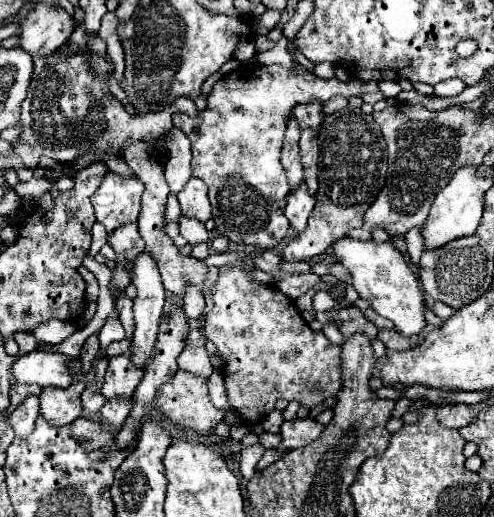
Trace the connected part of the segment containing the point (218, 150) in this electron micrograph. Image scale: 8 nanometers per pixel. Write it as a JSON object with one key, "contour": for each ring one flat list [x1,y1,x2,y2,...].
{"contour":[[247,63,241,65,239,69,223,75,215,85,213,91,207,99,207,107,197,115,189,117,185,113,173,113,173,125,181,129,189,139,191,139,191,151,193,151,193,175,201,179,209,187,209,201,213,207,213,221,217,231,227,237,231,243,237,245,247,245,255,247,261,251,275,249,281,241,287,237,289,221,285,219,285,199,287,199,287,179,285,171,279,163,281,157,281,145,283,145,283,133,285,133,285,123,287,115,293,109,293,103,309,103,311,99,319,101,329,101,335,95,343,97,353,97,353,95,365,95,379,91,379,85,369,81,359,81,359,79,321,79,315,73,305,69,295,69,289,71,281,65,261,65,261,63]]}

